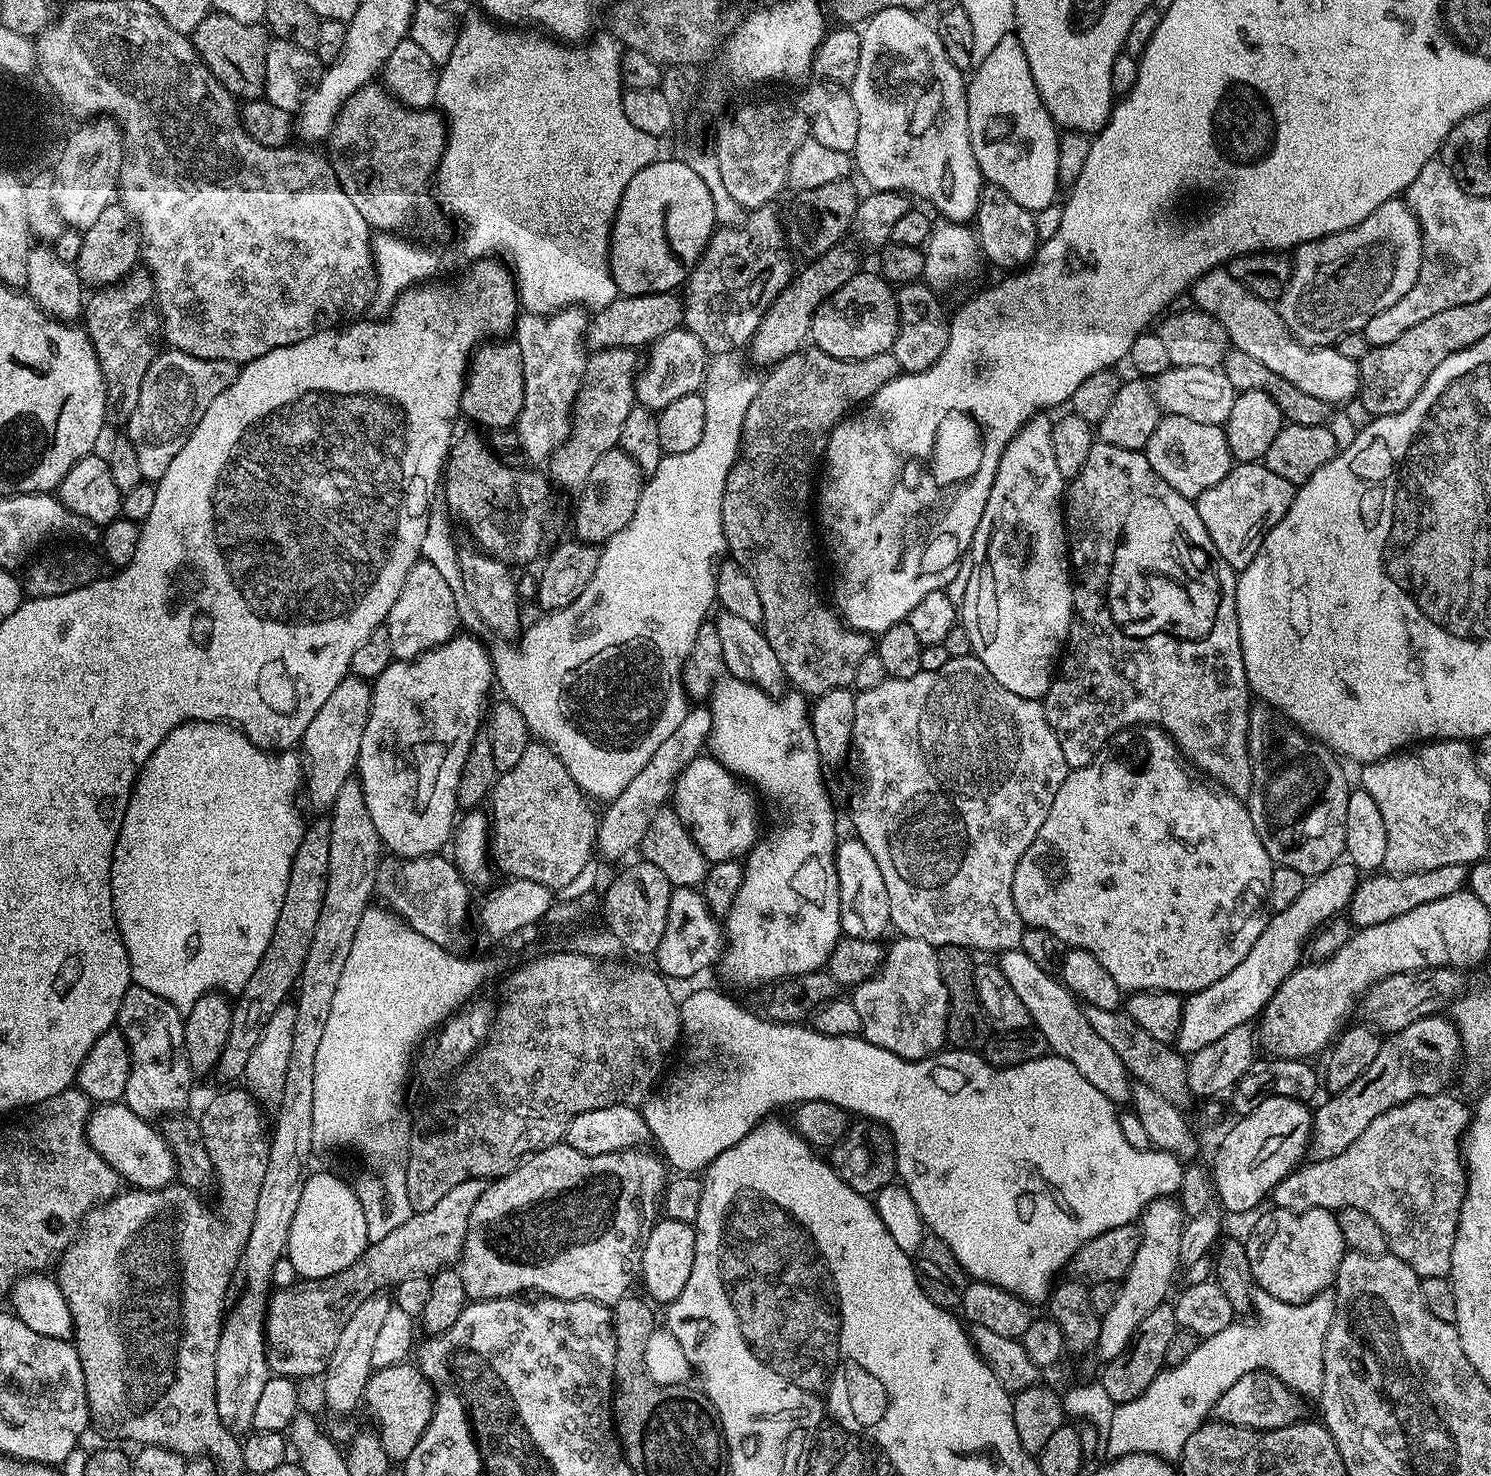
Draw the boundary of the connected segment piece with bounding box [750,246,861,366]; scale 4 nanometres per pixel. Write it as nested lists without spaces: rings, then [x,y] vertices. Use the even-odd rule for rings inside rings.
[[[837,246],[826,250],[817,260],[807,261],[804,269],[797,271],[792,281],[772,299],[772,305],[764,311],[760,325],[756,327],[750,341],[752,356],[760,364],[771,366],[785,360],[790,354],[805,347],[812,328],[812,315],[822,306],[826,298],[830,298],[850,278],[854,278],[861,267],[860,260],[845,246]]]

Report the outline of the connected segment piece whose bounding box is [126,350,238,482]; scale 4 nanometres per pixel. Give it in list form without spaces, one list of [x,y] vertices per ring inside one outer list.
[[[175,350],[161,351],[152,359],[138,390],[138,404],[126,425],[128,443],[145,481],[159,482],[162,479],[178,450],[186,446],[206,406],[236,381],[237,371],[237,365],[228,360],[203,360]]]

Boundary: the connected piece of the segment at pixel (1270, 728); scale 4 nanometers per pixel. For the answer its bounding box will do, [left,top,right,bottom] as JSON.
[1246,702,1350,878]

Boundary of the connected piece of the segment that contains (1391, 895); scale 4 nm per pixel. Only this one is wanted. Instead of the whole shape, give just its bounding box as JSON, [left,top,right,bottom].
[1346,864,1469,929]

